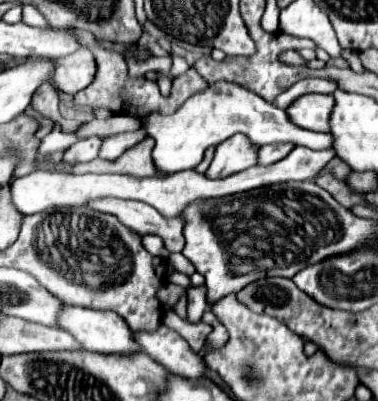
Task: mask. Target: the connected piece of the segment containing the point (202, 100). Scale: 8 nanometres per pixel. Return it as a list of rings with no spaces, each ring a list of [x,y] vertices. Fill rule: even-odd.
[[[216,81],[208,87],[204,87],[200,93],[190,95],[182,107],[170,115],[160,117],[158,113],[144,117],[142,123],[146,125],[150,137],[156,139],[156,147],[152,151],[154,163],[164,173],[194,169],[208,147],[216,147],[234,133],[248,135],[256,145],[268,145],[268,143],[296,143],[306,145],[310,149],[328,149],[332,147],[332,135],[330,133],[314,133],[300,129],[288,121],[288,115],[274,107],[272,103],[264,101],[260,95],[228,83],[228,81]]]

